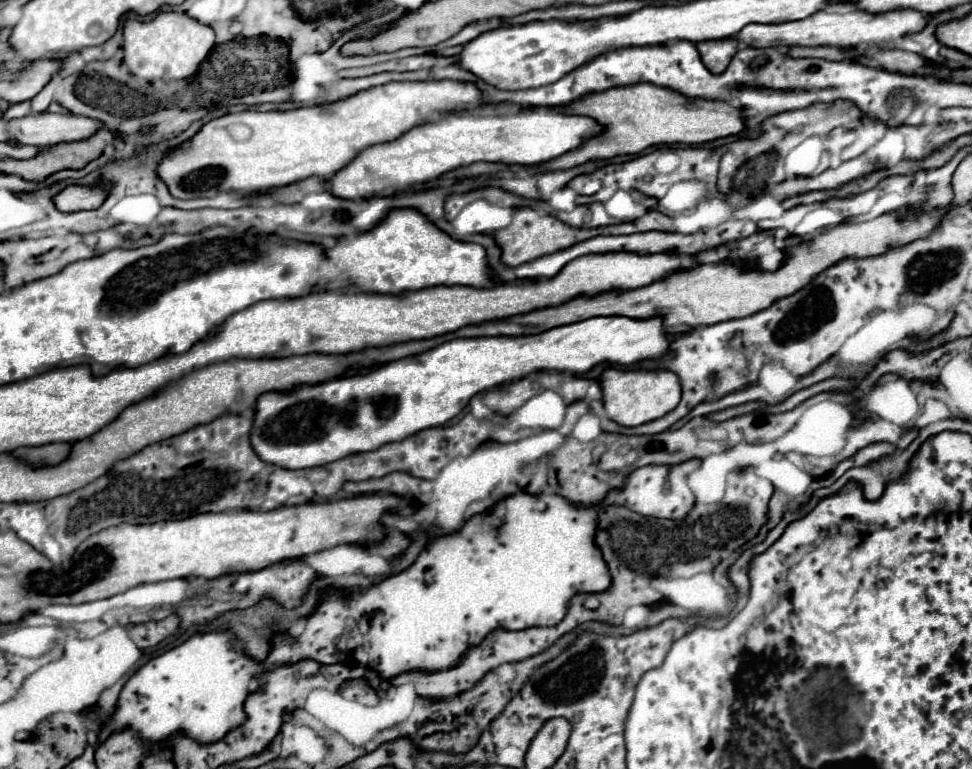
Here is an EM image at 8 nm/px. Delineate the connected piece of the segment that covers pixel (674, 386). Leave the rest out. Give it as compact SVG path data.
M609 367L601 373L601 389L603 389L603 405L609 419L623 427L637 427L647 421L659 419L681 399L681 383L675 373L669 369L649 371L649 369L617 369Z

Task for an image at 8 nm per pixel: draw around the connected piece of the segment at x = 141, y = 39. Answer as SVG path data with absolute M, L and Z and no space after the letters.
M161 11L151 21L127 19L123 23L123 61L139 77L151 79L185 79L191 77L199 63L215 45L215 33L209 25L191 19L185 13Z

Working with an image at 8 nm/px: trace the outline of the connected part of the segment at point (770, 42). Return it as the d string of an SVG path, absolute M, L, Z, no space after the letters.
M835 3L835 5L829 5L821 11L817 11L815 15L811 15L807 19L801 19L801 21L789 21L789 23L781 23L781 25L751 23L741 29L739 39L745 41L749 47L779 47L779 45L785 45L785 47L793 47L793 45L801 45L801 47L815 47L815 45L855 47L861 43L881 43L881 41L901 39L907 33L921 31L925 27L925 23L927 23L927 15L919 13L919 11L899 9L899 11L871 15L871 13L855 9L849 3Z

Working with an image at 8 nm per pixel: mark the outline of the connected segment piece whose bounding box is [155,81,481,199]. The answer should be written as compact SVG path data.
M407 81L407 83L385 83L379 87L369 87L345 99L299 107L289 111L241 111L227 113L217 119L207 121L201 129L181 145L169 149L161 161L157 163L157 177L165 183L169 193L177 199L195 199L195 197L213 197L225 191L259 191L271 187L285 187L307 177L329 179L343 165L347 165L361 149L391 141L399 137L403 131L425 123L437 113L445 113L455 105L463 105L467 109L481 107L481 93L473 83L459 81Z

